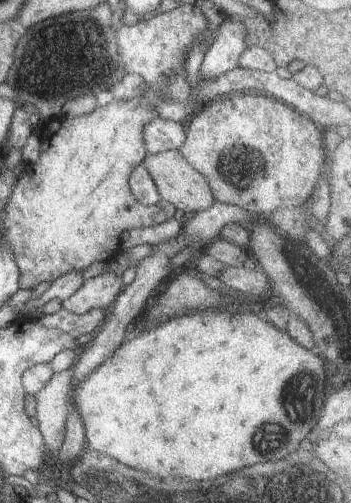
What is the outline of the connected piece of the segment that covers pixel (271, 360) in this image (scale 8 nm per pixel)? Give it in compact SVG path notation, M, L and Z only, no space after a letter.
M209 309L194 311L188 314L174 316L168 321L155 327L139 330L132 334L132 341L122 343L120 349L108 361L104 361L92 375L80 383L74 393L74 407L84 423L87 448L104 453L116 461L120 461L127 467L156 475L163 480L186 478L191 481L207 481L212 477L220 477L232 471L238 471L248 465L266 463L282 459L298 449L302 439L310 433L310 429L318 423L326 399L326 373L324 363L318 355L318 351L302 347L292 340L286 332L275 327L268 319L262 320L254 314L230 313Z

